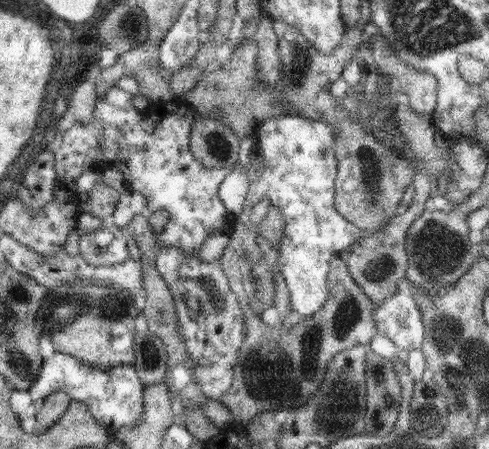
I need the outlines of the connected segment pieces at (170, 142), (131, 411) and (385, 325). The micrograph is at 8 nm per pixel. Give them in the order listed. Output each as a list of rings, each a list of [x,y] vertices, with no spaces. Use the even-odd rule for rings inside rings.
[[[117,85],[98,95],[94,105],[91,124],[75,122],[62,136],[62,145],[54,154],[55,169],[64,187],[76,193],[76,179],[84,171],[116,166],[123,174],[126,188],[146,197],[148,213],[162,211],[168,215],[168,224],[157,236],[162,248],[178,248],[184,256],[196,258],[214,230],[227,234],[233,218],[218,197],[218,186],[236,163],[226,168],[206,167],[194,158],[190,152],[190,132],[195,120],[192,108],[171,105],[141,113],[131,102],[130,94]]]
[[[57,352],[43,360],[39,376],[27,391],[35,403],[40,403],[54,391],[61,390],[71,400],[86,403],[96,420],[111,432],[122,426],[138,426],[140,418],[144,416],[144,388],[132,365],[118,365],[102,372],[102,369],[90,367],[72,356]]]
[[[405,277],[398,284],[398,292],[378,302],[374,310],[374,321],[378,332],[388,336],[397,350],[422,348],[426,325],[422,311],[413,297],[412,285]]]

